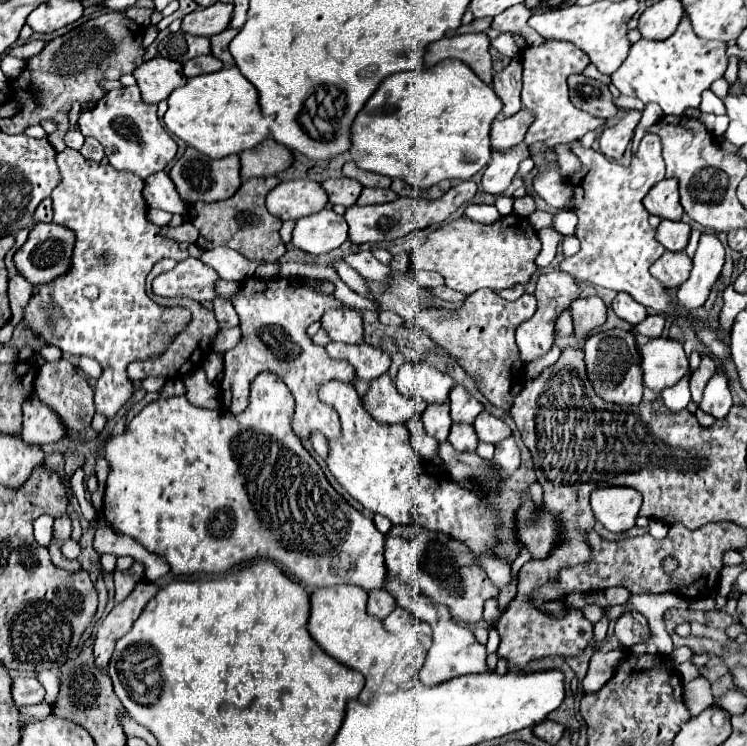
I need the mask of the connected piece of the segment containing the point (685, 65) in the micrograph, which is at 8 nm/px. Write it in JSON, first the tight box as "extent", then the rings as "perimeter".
{"extent":[612,17,728,115],"perimeter":[[[684,17],[670,39],[640,39],[632,43],[628,57],[612,75],[612,83],[622,95],[636,97],[642,103],[658,103],[666,115],[682,115],[688,108],[697,108],[701,91],[724,75],[728,67],[727,47],[722,41],[702,41],[696,37],[690,21]]]}

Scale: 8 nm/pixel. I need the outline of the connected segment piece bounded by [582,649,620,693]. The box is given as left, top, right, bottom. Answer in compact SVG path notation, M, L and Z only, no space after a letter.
M594 649L590 669L582 681L584 693L598 691L608 681L608 677L614 673L614 669L618 665L618 657L620 657L618 649L610 651L610 653L602 653L598 649Z

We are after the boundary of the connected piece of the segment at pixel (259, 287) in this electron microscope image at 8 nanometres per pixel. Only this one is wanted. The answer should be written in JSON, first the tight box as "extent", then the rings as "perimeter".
{"extent":[220,277,356,439],"perimeter":[[[250,277],[240,283],[240,291],[232,299],[232,305],[240,315],[242,343],[224,355],[226,377],[220,383],[224,407],[232,413],[242,411],[246,407],[252,379],[260,371],[274,371],[284,379],[296,399],[296,413],[292,419],[294,433],[300,439],[308,439],[312,431],[318,431],[326,439],[338,439],[342,435],[340,417],[336,409],[320,401],[318,387],[328,381],[352,383],[356,373],[346,361],[330,359],[326,349],[312,341],[312,337],[306,333],[306,327],[318,321],[328,309],[338,309],[342,303],[334,299],[334,295],[320,293],[318,289],[292,279]]]}

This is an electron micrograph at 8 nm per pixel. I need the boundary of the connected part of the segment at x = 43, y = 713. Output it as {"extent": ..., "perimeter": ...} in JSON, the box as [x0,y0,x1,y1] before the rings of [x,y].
{"extent":[20,701,52,729],"perimeter":[[[45,701],[38,705],[26,706],[21,708],[22,717],[20,721],[20,729],[34,717],[35,719],[45,719],[52,711],[51,705],[48,705]]]}

